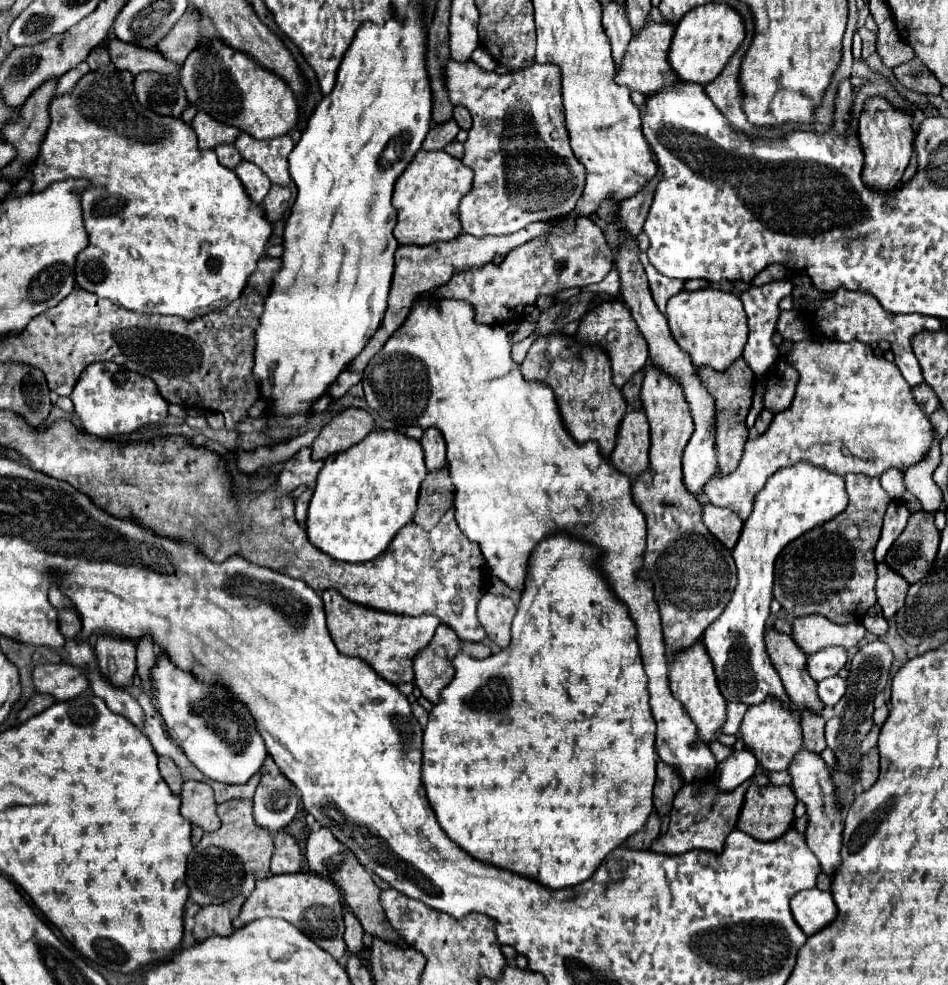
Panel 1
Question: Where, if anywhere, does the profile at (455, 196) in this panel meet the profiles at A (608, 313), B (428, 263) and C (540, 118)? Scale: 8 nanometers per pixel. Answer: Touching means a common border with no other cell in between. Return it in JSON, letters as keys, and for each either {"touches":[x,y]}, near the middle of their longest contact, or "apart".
{"A":"apart","B":{"touches":[431,243]},"C":{"touches":[465,194]}}

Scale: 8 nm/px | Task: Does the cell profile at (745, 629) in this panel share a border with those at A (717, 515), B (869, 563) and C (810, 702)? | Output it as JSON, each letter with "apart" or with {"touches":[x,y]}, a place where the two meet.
{"A":{"touches":[738,536]},"B":{"touches":[808,531]},"C":{"touches":[774,667]}}

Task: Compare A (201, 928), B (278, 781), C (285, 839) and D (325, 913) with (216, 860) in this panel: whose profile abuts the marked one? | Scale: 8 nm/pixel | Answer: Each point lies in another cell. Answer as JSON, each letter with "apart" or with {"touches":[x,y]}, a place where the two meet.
{"A":{"touches":[213,904]},"B":{"touches":[257,822]},"C":{"touches":[271,854]},"D":{"touches":[255,884]}}

